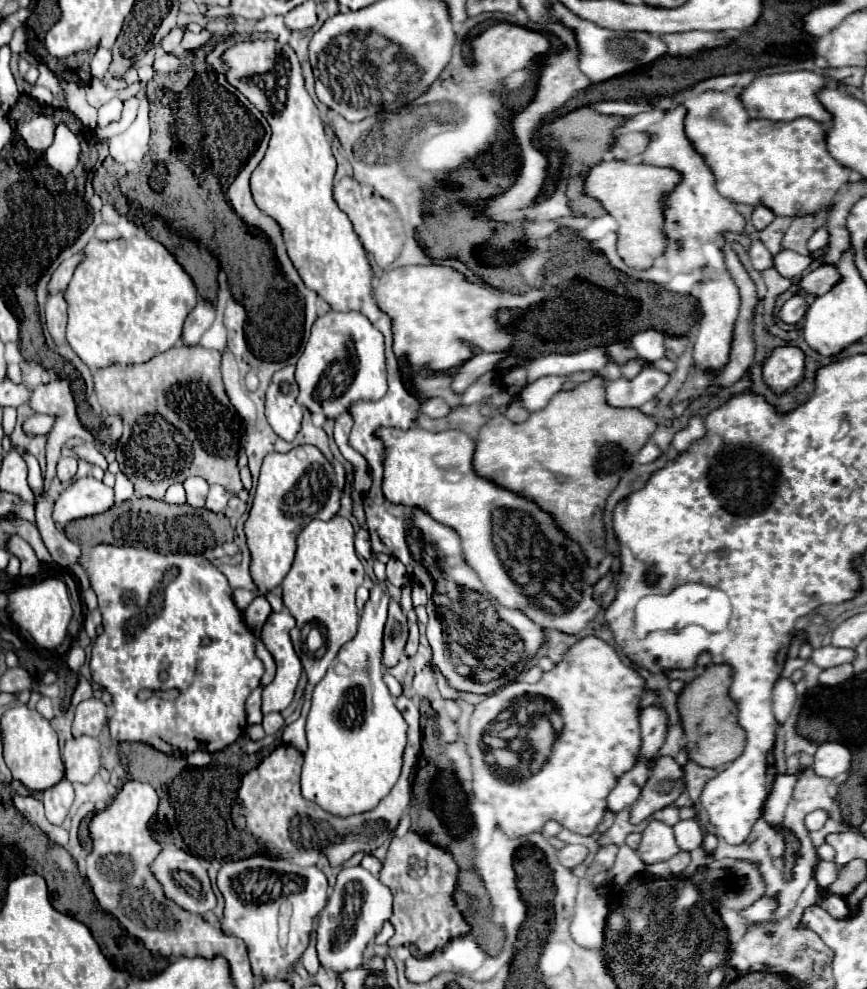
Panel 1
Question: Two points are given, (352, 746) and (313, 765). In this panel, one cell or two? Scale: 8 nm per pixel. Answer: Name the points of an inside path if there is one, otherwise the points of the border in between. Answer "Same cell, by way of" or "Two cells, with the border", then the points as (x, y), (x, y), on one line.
Same cell, by way of (332, 761)

